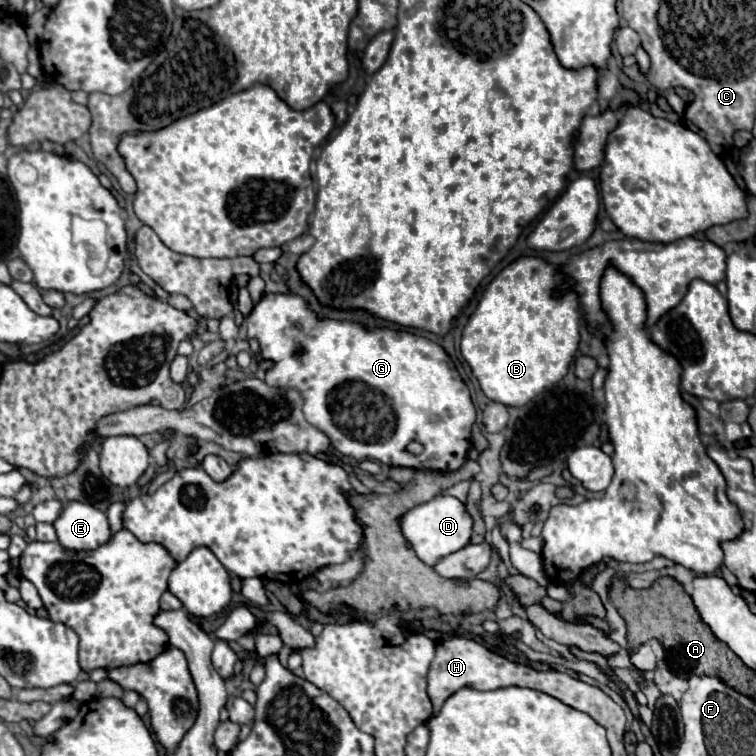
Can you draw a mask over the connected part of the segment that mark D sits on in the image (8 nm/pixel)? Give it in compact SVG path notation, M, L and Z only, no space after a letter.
M448 494L434 496L430 502L424 502L424 504L412 508L402 518L404 538L410 542L412 550L418 554L418 558L422 562L426 562L428 566L436 566L448 554L454 554L454 552L466 548L470 544L472 526L474 526L474 522L472 522L472 516L468 514L466 506L458 498L448 496Z

